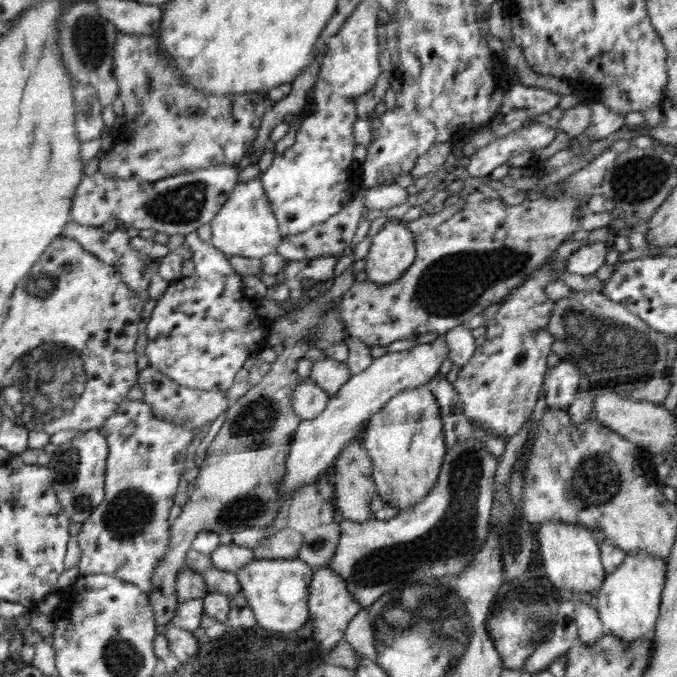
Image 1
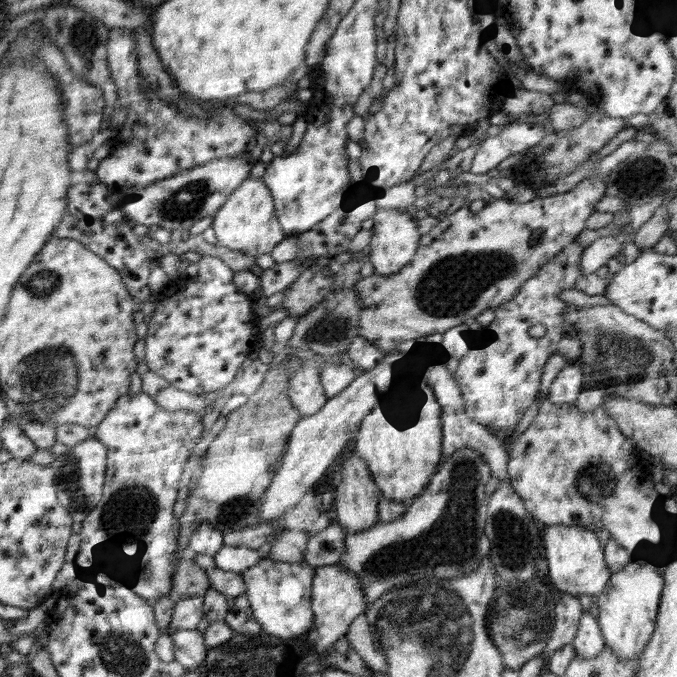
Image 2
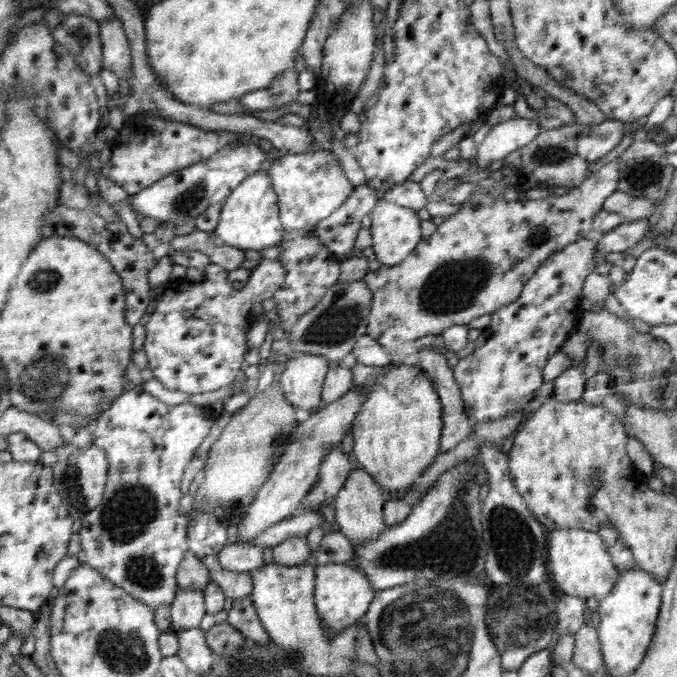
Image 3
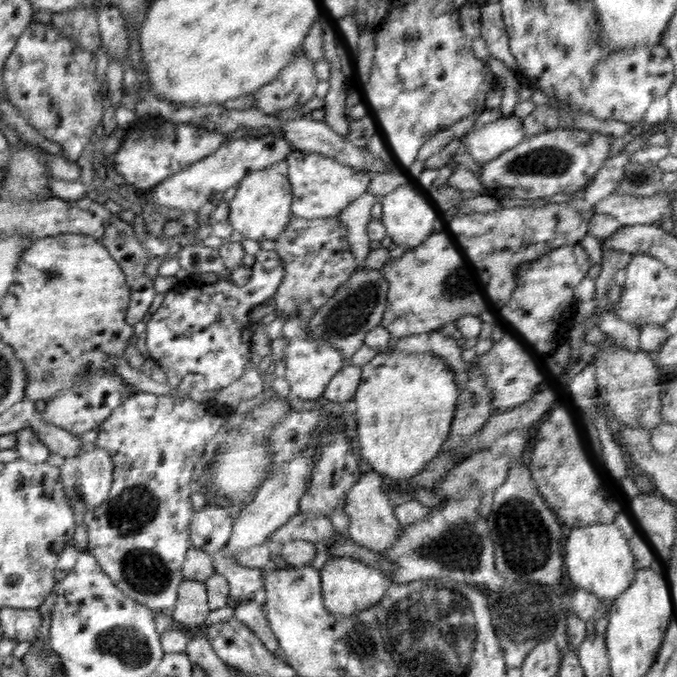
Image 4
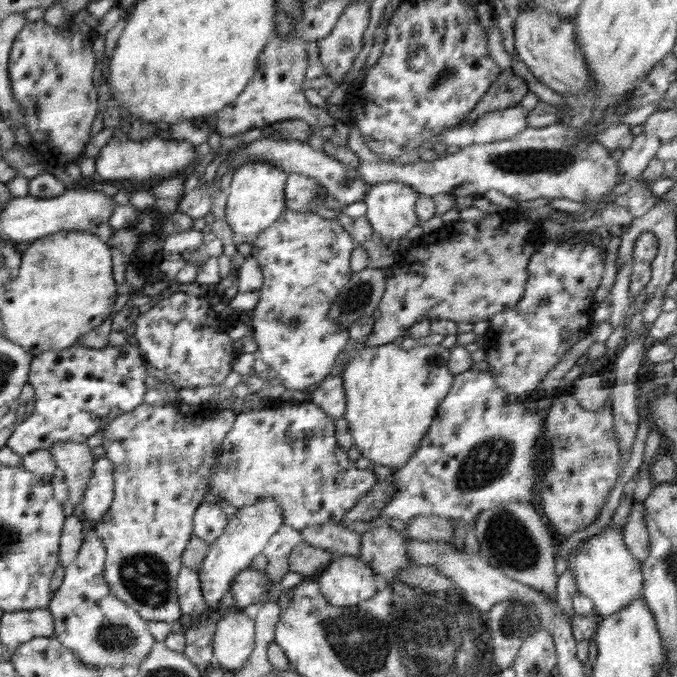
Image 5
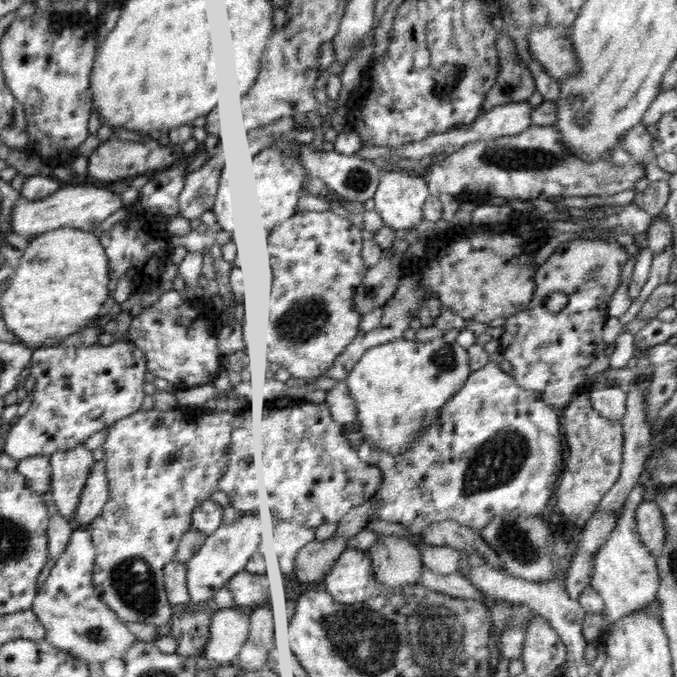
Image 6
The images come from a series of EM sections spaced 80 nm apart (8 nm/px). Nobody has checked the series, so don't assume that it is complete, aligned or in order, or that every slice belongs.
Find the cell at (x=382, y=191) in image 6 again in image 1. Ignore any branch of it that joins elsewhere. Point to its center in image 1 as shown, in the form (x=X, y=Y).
(x=394, y=249)

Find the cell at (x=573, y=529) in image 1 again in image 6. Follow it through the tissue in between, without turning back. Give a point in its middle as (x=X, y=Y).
(x=626, y=576)

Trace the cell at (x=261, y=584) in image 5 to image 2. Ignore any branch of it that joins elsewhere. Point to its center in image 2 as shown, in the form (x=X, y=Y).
(x=232, y=585)

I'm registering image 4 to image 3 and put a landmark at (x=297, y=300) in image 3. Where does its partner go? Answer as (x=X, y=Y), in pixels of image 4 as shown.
(x=305, y=296)

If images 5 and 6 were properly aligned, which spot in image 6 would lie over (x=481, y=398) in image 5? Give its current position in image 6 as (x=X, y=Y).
(x=492, y=397)

